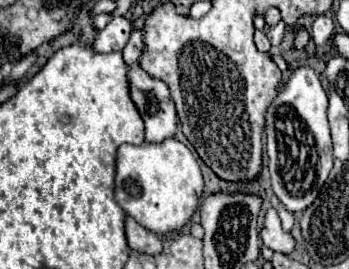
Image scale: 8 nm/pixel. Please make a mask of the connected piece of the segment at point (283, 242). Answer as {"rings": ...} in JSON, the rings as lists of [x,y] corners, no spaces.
{"rings":[[[269,209],[265,213],[265,225],[261,229],[261,241],[263,245],[267,245],[269,249],[277,251],[277,253],[293,253],[295,251],[295,237],[287,231],[283,231],[279,215],[275,209]]]}

